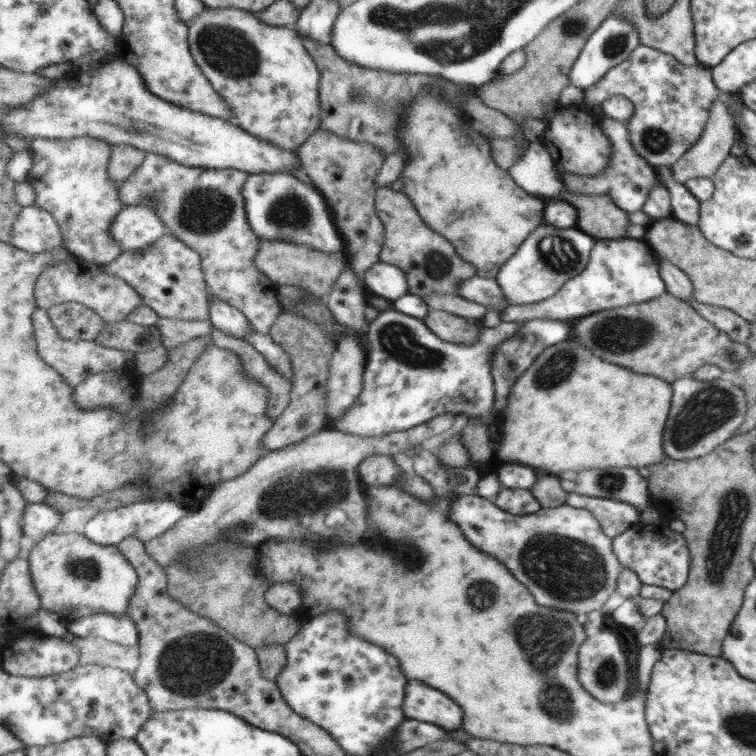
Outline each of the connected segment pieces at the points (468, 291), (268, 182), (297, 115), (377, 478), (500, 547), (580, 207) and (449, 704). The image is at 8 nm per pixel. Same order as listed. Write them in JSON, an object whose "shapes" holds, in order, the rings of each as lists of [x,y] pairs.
{"shapes":[[[[480,276],[468,278],[458,284],[458,295],[465,300],[480,304],[486,310],[498,308],[498,306],[510,306],[506,304],[502,290],[494,279],[486,279]]],[[[288,173],[251,174],[244,186],[248,219],[260,240],[288,240],[294,244],[304,244],[324,254],[340,254],[344,250],[344,240],[335,226],[333,213],[312,182],[304,184]]],[[[228,8],[228,10],[206,10],[189,26],[189,40],[192,53],[215,86],[216,92],[232,106],[234,123],[248,133],[272,140],[272,144],[297,150],[307,143],[320,127],[320,72],[314,58],[307,52],[297,31],[287,27],[270,26],[259,15]]],[[[368,456],[362,460],[357,476],[366,486],[390,486],[396,484],[398,476],[402,476],[400,468],[388,456]]],[[[460,494],[454,498],[450,516],[456,524],[460,524],[460,530],[468,536],[468,542],[506,565],[544,606],[588,615],[592,610],[602,610],[604,602],[612,596],[614,586],[618,586],[623,565],[616,557],[614,540],[587,509],[566,504],[556,508],[542,507],[539,512],[528,516],[514,516],[503,512],[494,501],[477,495]]],[[[562,192],[566,196],[566,200],[578,210],[578,224],[582,230],[586,230],[590,236],[594,238],[620,238],[626,234],[626,214],[608,198],[608,196],[568,196],[566,192]]],[[[408,684],[404,696],[404,714],[409,719],[436,724],[444,730],[460,730],[463,714],[458,704],[446,694],[428,688],[426,684]]]]}

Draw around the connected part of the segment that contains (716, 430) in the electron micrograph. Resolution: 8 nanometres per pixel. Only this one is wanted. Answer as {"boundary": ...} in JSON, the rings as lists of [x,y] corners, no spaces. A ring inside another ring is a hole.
{"boundary":[[[684,374],[681,378],[670,382],[674,386],[672,404],[668,414],[668,422],[664,428],[664,440],[662,447],[667,457],[675,460],[684,460],[685,458],[698,459],[715,450],[717,447],[723,447],[735,431],[741,429],[746,414],[746,400],[736,392],[736,398],[721,390],[714,384],[704,384],[698,382],[693,374]]]}

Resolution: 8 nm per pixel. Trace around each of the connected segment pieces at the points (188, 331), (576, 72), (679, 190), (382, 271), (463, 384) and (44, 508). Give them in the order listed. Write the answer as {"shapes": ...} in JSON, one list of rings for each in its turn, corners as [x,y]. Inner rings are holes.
{"shapes":[[[[159,316],[157,328],[162,334],[162,347],[167,351],[198,338],[208,338],[216,329],[212,320],[177,320]]],[[[608,14],[606,20],[598,26],[598,30],[588,38],[586,44],[584,44],[584,49],[580,52],[580,56],[572,64],[569,82],[582,92],[596,86],[596,82],[600,82],[600,78],[604,78],[606,72],[610,72],[612,68],[626,62],[630,58],[630,54],[639,45],[638,32],[636,32],[634,24],[630,20],[624,20],[624,18],[616,16],[616,14]]],[[[672,166],[656,167],[658,182],[670,194],[672,215],[680,222],[695,226],[698,222],[700,202],[692,196],[688,188],[672,178]]],[[[381,261],[366,270],[363,282],[368,293],[386,299],[391,305],[408,294],[406,272]]],[[[392,306],[370,322],[368,330],[367,370],[364,372],[364,390],[356,404],[344,414],[334,427],[345,434],[360,437],[377,438],[382,434],[400,432],[406,428],[414,428],[420,424],[434,420],[436,416],[465,414],[468,418],[478,416],[486,422],[492,420],[492,404],[494,404],[494,380],[492,380],[492,358],[498,346],[510,340],[524,322],[501,322],[494,328],[482,327],[478,332],[478,342],[474,344],[454,344],[444,342],[435,336],[430,328],[415,317],[407,316]]],[[[28,504],[26,512],[25,533],[34,540],[48,537],[47,533],[58,528],[62,522],[63,515],[58,508],[50,504]]]]}

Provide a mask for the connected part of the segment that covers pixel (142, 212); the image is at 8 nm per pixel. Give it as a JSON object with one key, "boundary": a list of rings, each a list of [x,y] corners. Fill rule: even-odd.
{"boundary":[[[153,203],[150,206],[129,206],[120,212],[112,226],[112,236],[122,244],[125,252],[140,252],[169,233]]]}

